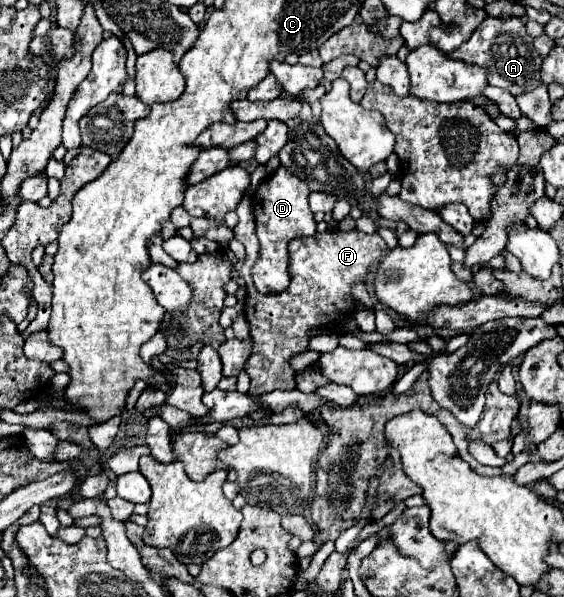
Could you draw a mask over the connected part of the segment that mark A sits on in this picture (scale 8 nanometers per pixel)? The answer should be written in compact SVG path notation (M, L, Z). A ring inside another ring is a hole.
M487 16L471 34L467 42L463 42L457 50L447 54L449 58L457 58L463 62L473 62L483 68L487 68L487 78L491 86L509 90L513 96L531 92L537 88L539 82L539 70L543 58L533 50L533 38L525 32L525 26L521 18L491 18Z

